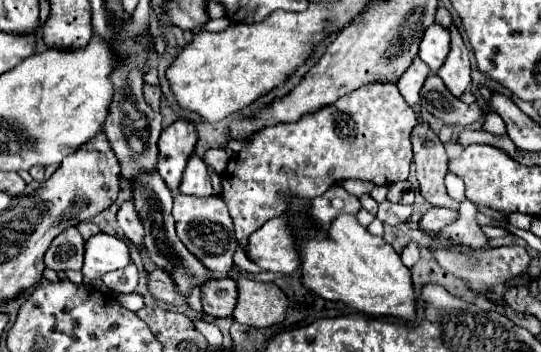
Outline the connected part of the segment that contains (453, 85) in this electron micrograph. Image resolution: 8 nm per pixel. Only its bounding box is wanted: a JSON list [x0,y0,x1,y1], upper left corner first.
[438,24,470,96]

